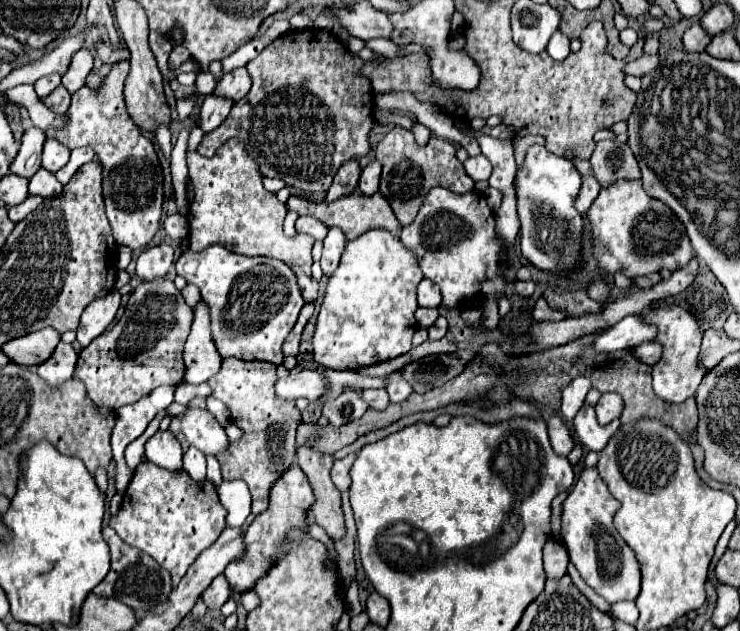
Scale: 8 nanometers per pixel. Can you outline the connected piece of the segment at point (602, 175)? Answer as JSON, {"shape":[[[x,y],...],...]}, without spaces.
{"shape":[[[602,140],[596,144],[596,150],[590,158],[596,180],[602,186],[612,184],[618,178],[640,178],[638,160],[632,154],[628,144],[614,140]]]}

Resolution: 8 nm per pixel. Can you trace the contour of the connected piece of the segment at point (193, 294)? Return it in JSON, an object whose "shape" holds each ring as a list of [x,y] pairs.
{"shape":[[[188,284],[182,291],[182,296],[186,300],[186,303],[190,306],[190,308],[194,309],[198,300],[200,300],[200,291],[199,288],[193,284]]]}

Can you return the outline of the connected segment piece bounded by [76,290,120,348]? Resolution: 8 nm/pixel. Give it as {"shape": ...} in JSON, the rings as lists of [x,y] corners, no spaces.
{"shape":[[[112,290],[108,296],[94,300],[82,314],[80,328],[78,328],[78,342],[86,348],[94,338],[98,338],[114,320],[116,310],[120,306],[118,290]]]}

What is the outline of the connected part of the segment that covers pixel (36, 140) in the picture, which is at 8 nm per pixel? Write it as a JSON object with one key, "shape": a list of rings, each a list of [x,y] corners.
{"shape":[[[28,128],[22,136],[22,146],[10,166],[10,172],[18,174],[22,178],[32,178],[42,166],[40,156],[42,156],[44,140],[46,140],[46,136],[40,128]]]}

